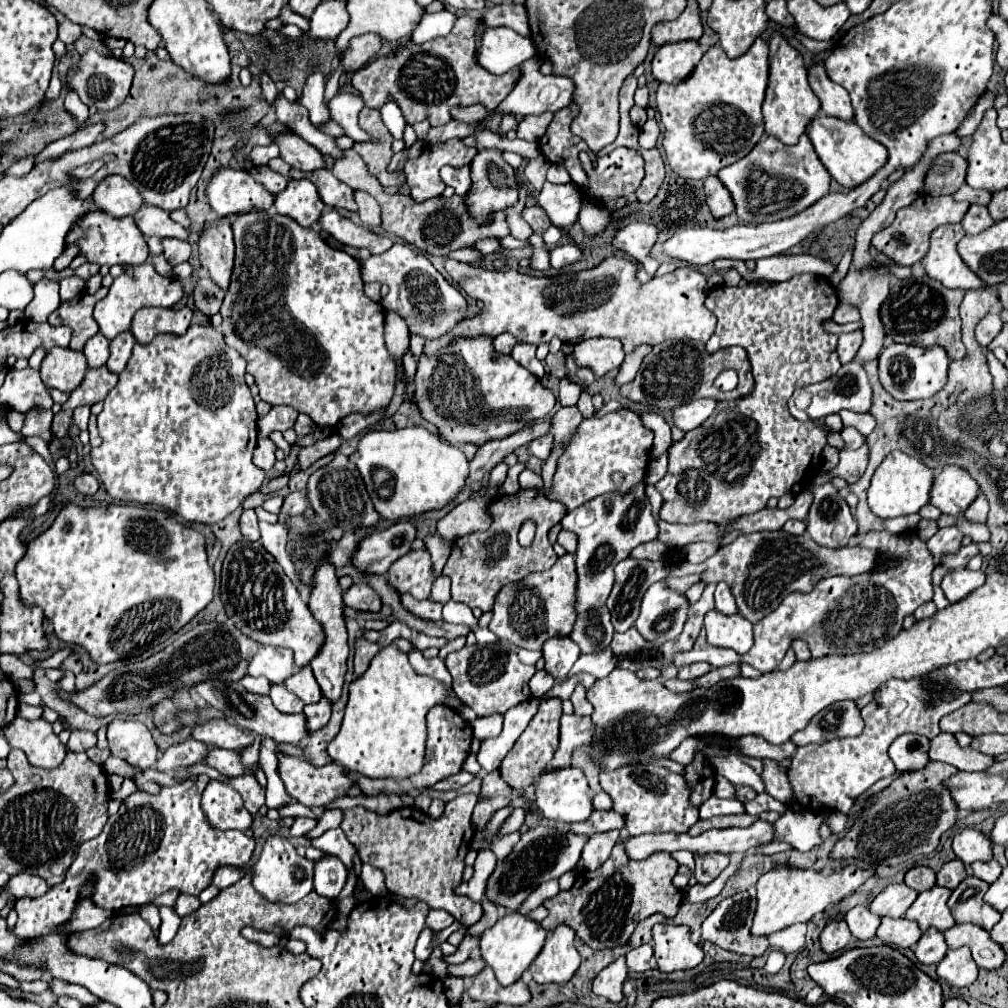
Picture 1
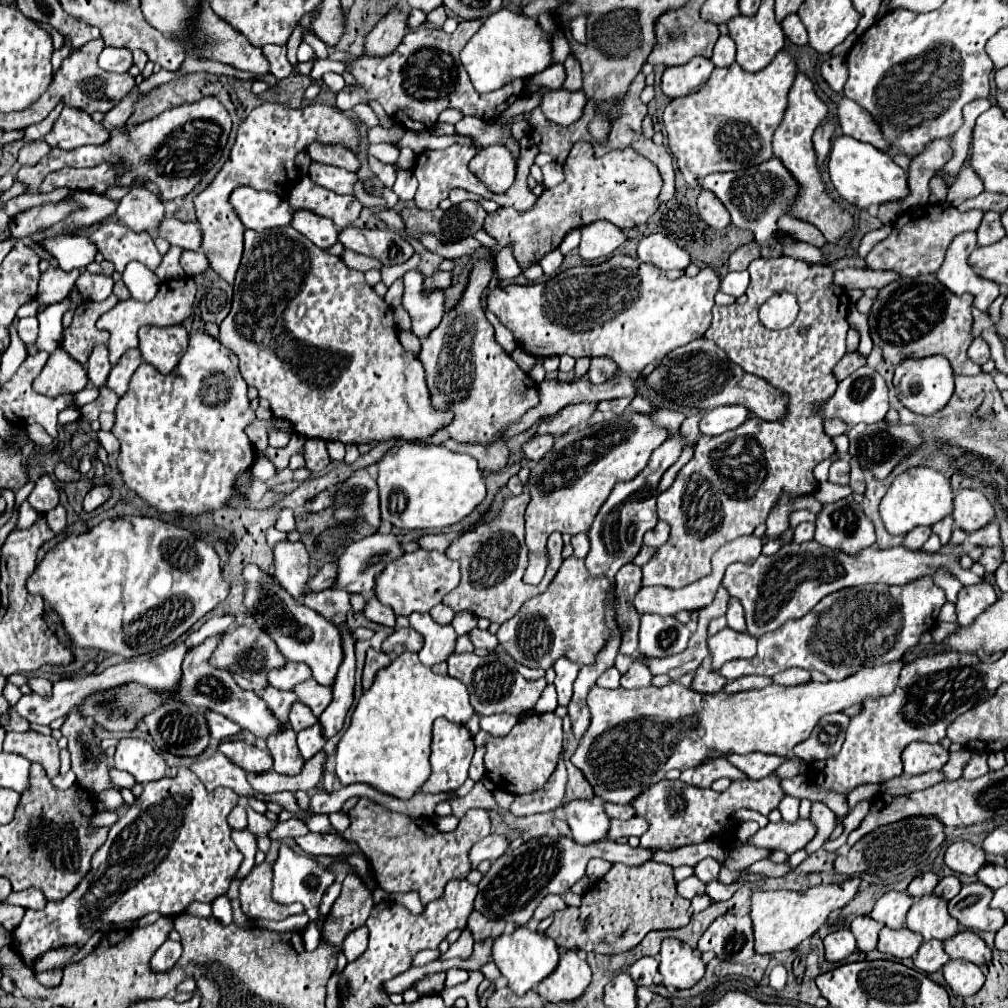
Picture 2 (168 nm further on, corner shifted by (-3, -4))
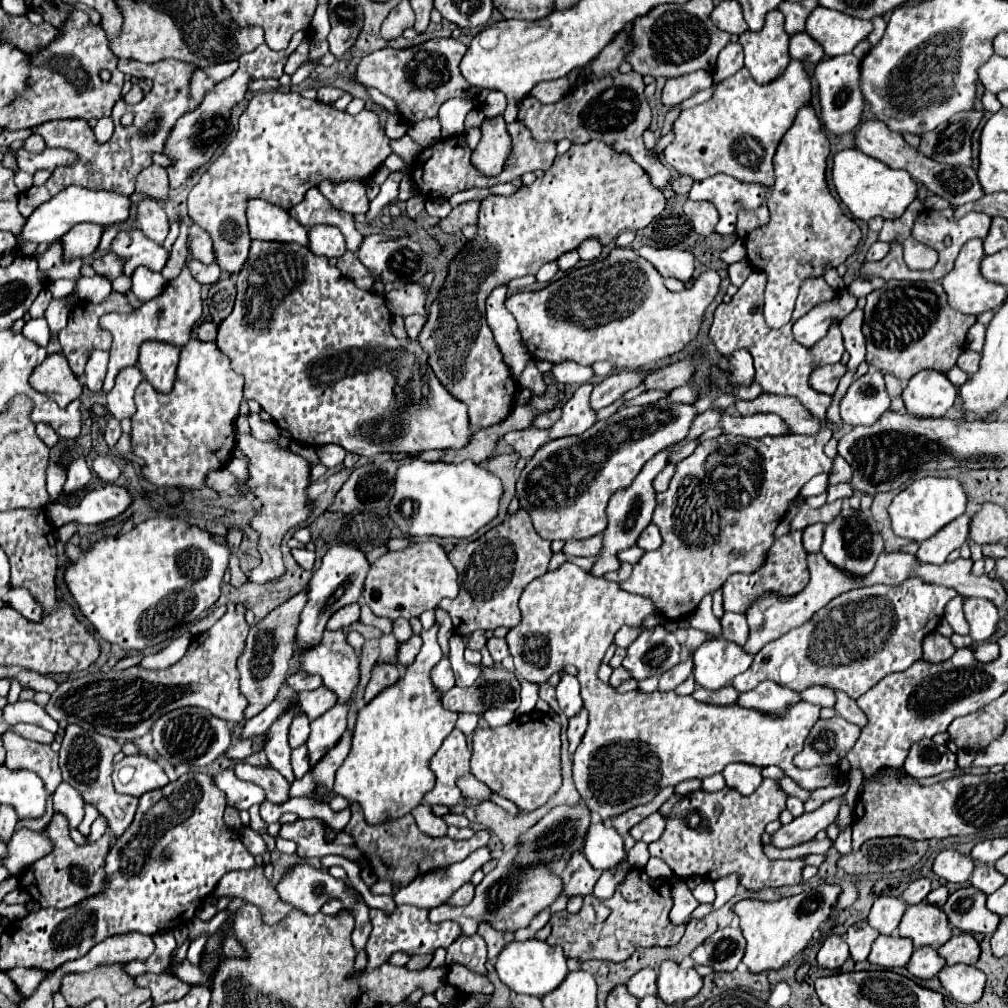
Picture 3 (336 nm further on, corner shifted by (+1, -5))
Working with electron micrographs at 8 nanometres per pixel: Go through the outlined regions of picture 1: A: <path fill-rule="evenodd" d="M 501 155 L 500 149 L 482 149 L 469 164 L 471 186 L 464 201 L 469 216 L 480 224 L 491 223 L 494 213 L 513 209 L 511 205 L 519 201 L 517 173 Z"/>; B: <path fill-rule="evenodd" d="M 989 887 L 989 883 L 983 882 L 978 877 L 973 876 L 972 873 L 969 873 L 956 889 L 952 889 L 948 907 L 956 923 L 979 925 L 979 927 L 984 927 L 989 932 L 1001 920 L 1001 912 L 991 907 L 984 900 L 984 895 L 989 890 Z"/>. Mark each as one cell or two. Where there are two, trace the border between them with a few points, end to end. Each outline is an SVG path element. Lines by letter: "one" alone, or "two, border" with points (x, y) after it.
A: one
B: one

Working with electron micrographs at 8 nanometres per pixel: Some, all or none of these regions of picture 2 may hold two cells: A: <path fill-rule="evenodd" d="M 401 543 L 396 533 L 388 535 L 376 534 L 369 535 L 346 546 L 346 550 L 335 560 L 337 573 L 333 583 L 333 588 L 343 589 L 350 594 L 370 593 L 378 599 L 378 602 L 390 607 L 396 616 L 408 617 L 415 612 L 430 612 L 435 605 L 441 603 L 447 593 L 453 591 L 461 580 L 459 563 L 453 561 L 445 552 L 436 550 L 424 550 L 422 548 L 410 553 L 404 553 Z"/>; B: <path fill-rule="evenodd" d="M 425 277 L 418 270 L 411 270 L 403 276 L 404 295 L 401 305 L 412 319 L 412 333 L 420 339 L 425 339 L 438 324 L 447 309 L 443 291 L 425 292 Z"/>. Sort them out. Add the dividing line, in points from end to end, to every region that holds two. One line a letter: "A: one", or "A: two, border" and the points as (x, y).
A: two, border (404, 553), (388, 562), (374, 577), (373, 590)
B: one

